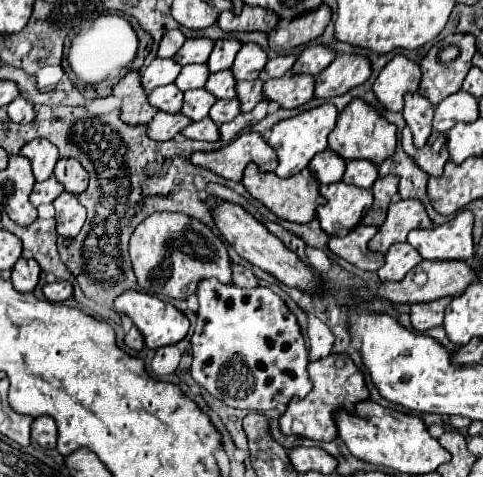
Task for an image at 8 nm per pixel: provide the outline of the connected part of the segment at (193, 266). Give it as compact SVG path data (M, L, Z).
M153 213L131 235L129 255L137 283L151 295L187 299L197 293L197 283L217 277L231 285L231 259L225 243L201 221L183 213Z

